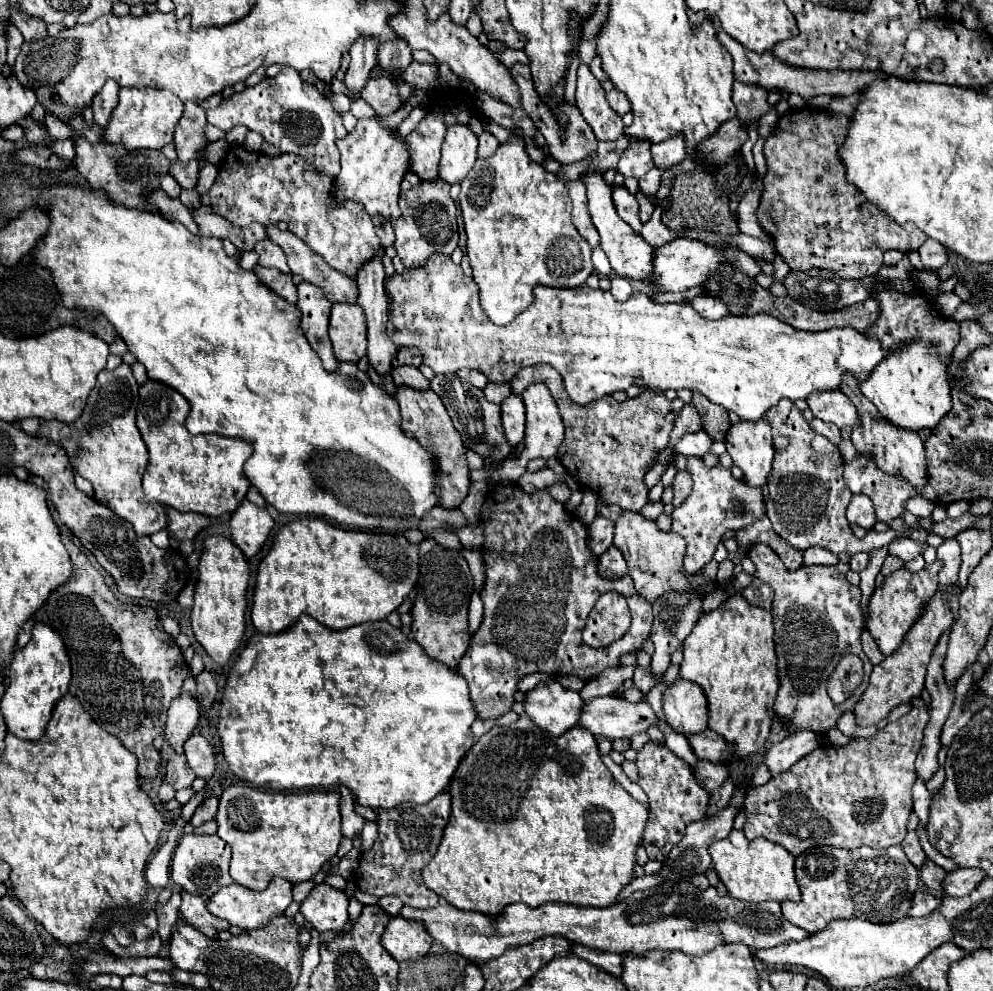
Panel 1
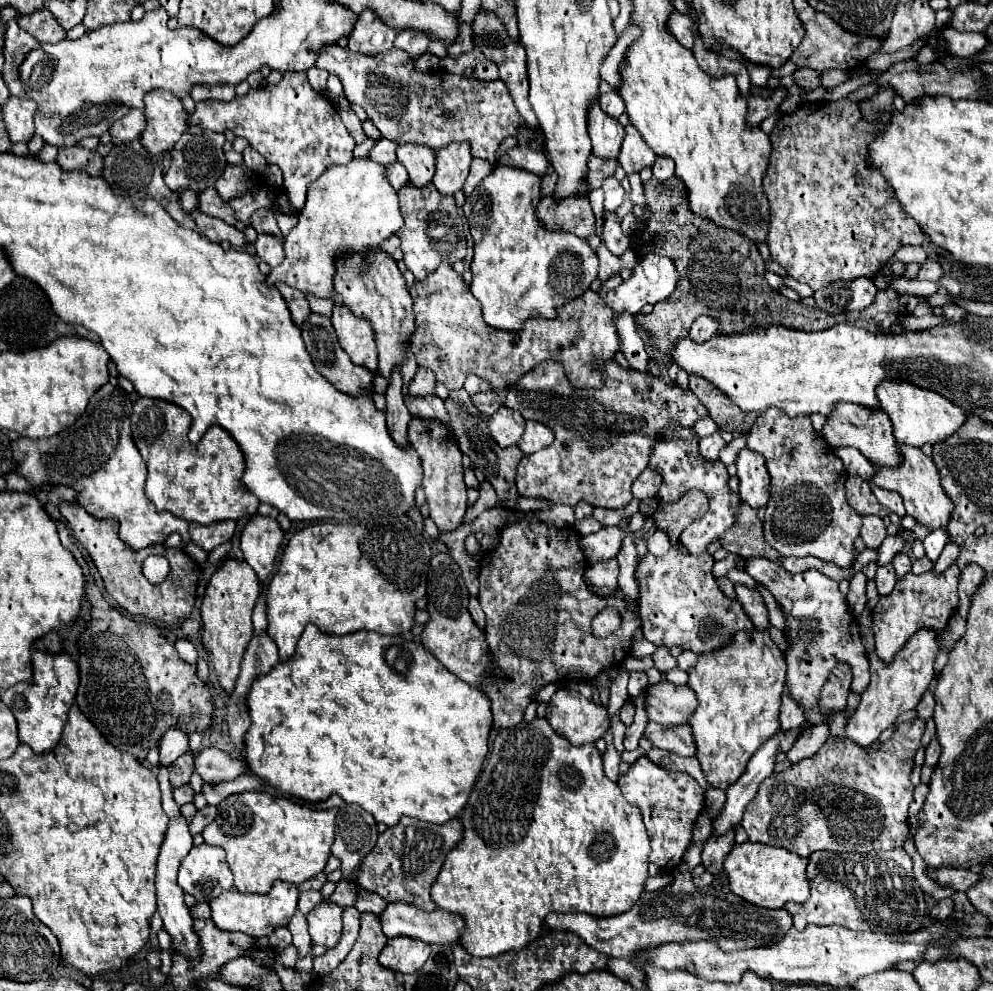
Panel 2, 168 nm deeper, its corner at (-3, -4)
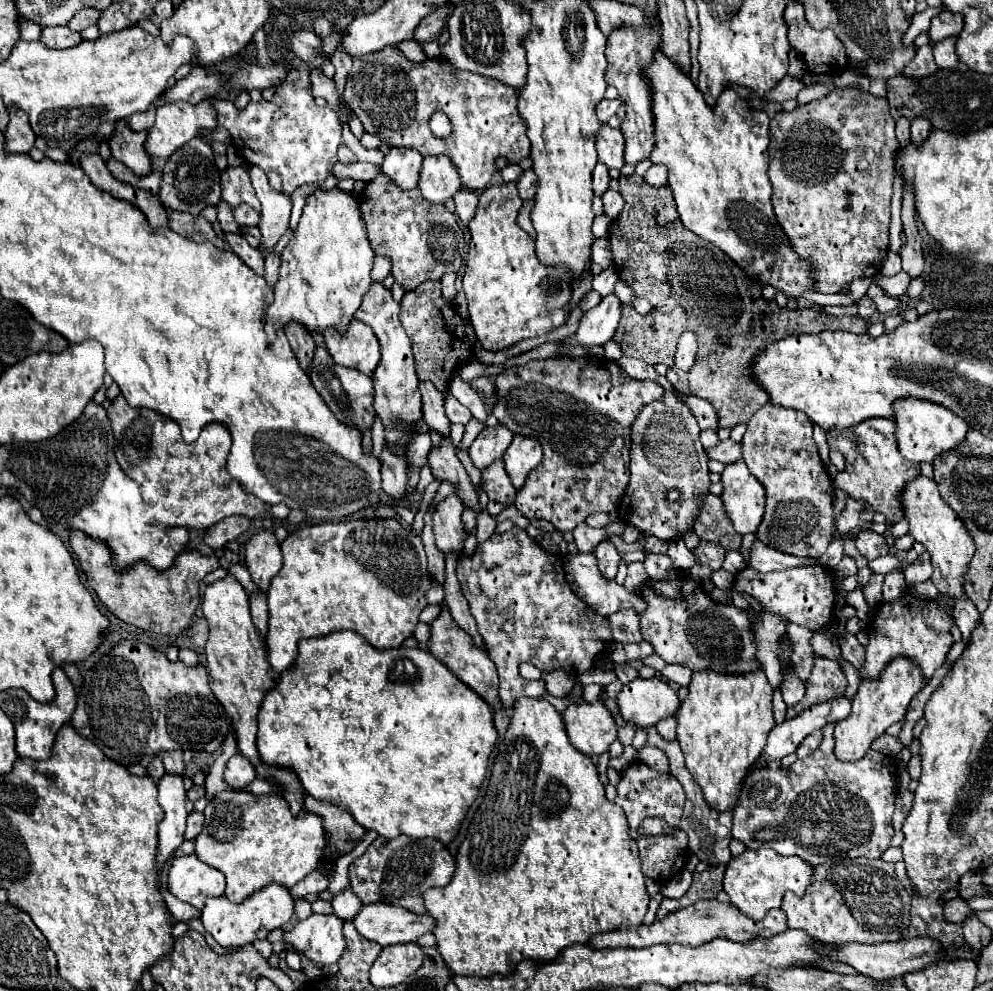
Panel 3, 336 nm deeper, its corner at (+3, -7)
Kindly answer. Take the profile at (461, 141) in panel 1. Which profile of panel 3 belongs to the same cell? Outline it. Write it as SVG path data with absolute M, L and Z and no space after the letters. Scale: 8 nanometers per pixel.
M425 157L419 173L419 191L431 203L445 203L461 189L461 179L449 157Z

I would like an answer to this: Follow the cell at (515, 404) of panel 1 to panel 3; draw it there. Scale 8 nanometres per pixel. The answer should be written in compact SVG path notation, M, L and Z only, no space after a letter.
M485 427L477 439L469 447L469 455L473 459L473 465L483 471L487 469L495 459L501 459L507 447L511 445L513 433L507 431L507 427Z

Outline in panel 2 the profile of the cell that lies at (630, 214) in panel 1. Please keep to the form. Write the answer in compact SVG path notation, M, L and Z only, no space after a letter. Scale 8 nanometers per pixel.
M609 176L605 182L603 182L603 192L605 192L605 210L611 210L615 212L623 200L625 200L625 190L623 186L619 184L619 180L615 176Z

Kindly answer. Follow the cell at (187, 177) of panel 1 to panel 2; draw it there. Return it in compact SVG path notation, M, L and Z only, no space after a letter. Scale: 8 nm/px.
M207 188L205 192L199 192L199 210L203 214L221 218L221 220L225 220L231 226L237 222L235 216L233 216L233 210L229 210L229 206L217 196L215 188Z

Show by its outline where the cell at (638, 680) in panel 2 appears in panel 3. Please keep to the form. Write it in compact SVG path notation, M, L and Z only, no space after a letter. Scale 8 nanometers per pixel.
M613 663L613 673L617 675L617 679L621 683L631 683L639 673L635 667L631 667L629 663Z

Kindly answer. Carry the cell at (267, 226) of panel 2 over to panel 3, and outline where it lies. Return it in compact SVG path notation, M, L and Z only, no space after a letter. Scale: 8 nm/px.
M241 203L239 207L235 207L233 213L235 213L235 221L241 227L247 227L249 229L249 227L257 227L257 223L259 223L259 213L253 207L245 205L245 203Z

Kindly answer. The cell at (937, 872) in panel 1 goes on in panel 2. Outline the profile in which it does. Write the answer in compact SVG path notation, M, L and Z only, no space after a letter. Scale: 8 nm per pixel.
M955 892L951 898L953 898L953 904L955 904L955 910L965 910L965 912L971 912L971 914L975 912L975 908L971 906L965 892Z

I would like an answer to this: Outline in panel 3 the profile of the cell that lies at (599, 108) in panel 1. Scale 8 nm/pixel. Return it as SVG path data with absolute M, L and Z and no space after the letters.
M603 125L599 129L597 153L599 153L599 161L605 163L609 169L621 169L625 165L623 147L625 147L625 139L619 129L611 129L609 125Z

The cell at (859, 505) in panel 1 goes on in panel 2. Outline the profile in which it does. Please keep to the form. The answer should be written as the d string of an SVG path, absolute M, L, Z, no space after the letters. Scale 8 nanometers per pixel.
M863 516L863 526L861 526L861 538L867 548L879 548L881 542L885 540L885 524L879 516Z

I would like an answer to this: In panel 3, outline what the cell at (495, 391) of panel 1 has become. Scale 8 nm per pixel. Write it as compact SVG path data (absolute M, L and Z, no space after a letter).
M453 395L445 397L445 413L449 417L451 423L467 423L471 419L471 411L467 407L463 407Z

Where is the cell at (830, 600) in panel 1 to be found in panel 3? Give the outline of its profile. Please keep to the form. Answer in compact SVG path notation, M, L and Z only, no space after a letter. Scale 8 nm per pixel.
M818 564L811 567L793 567L765 575L747 567L741 573L737 573L735 591L757 599L757 603L765 613L781 615L787 621L803 625L811 631L825 631L835 607L834 581L834 574L832 578L831 572Z

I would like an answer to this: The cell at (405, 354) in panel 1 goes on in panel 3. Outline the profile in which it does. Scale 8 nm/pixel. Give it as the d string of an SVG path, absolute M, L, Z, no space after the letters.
M431 381L419 383L419 391L421 391L421 399L423 399L423 421L433 431L447 437L449 435L449 419L443 409L443 403L445 403L443 393L437 391Z

